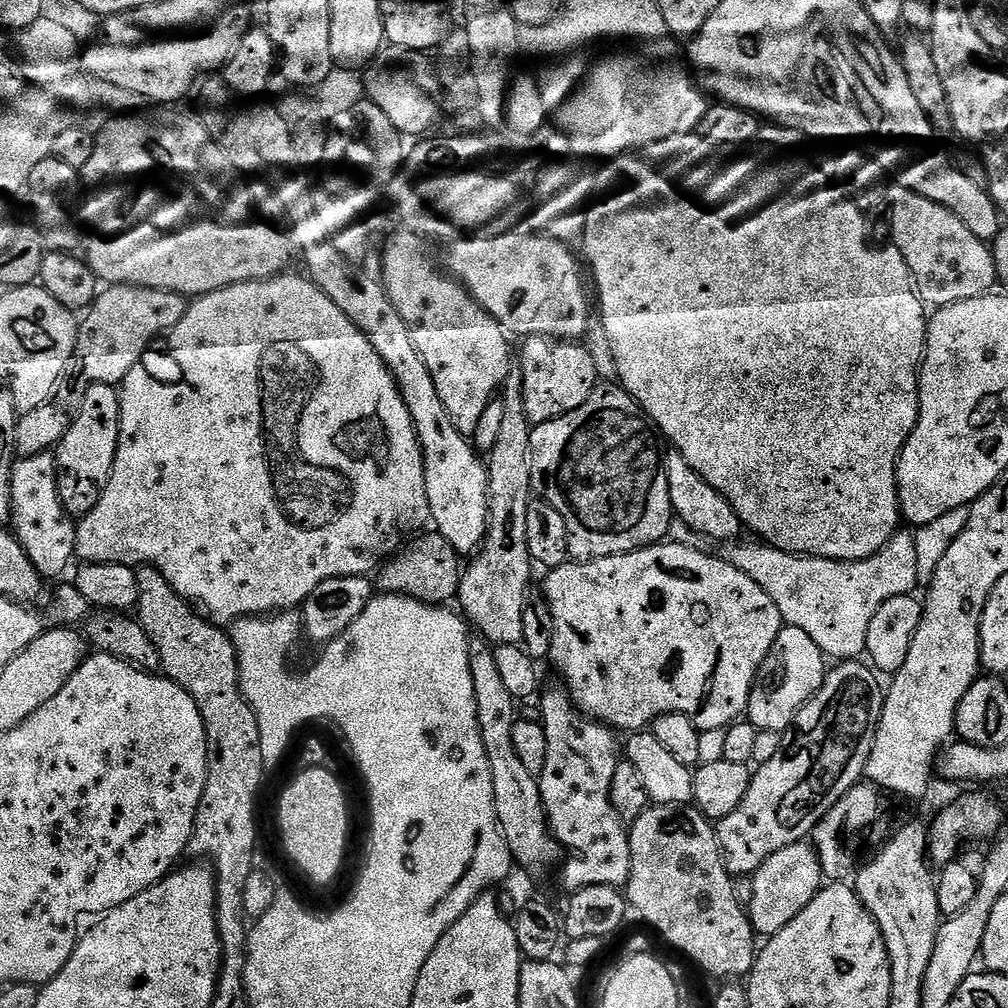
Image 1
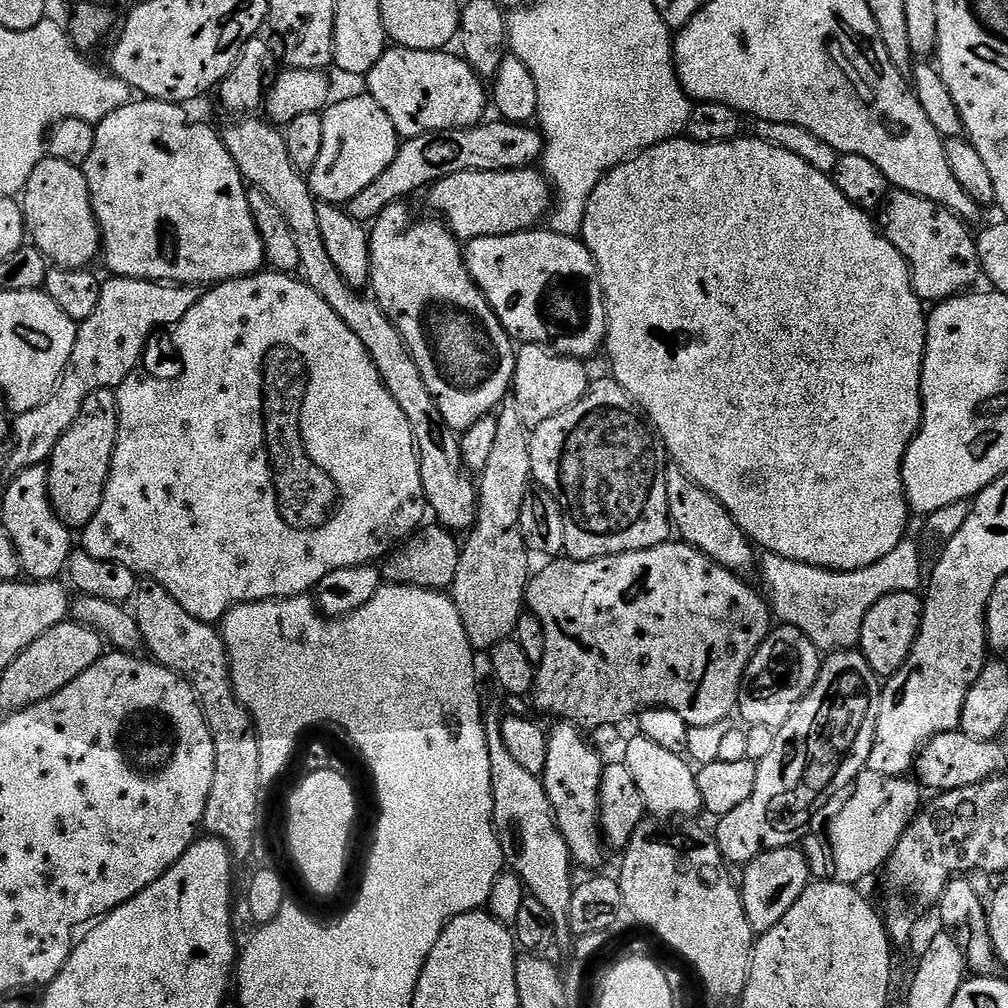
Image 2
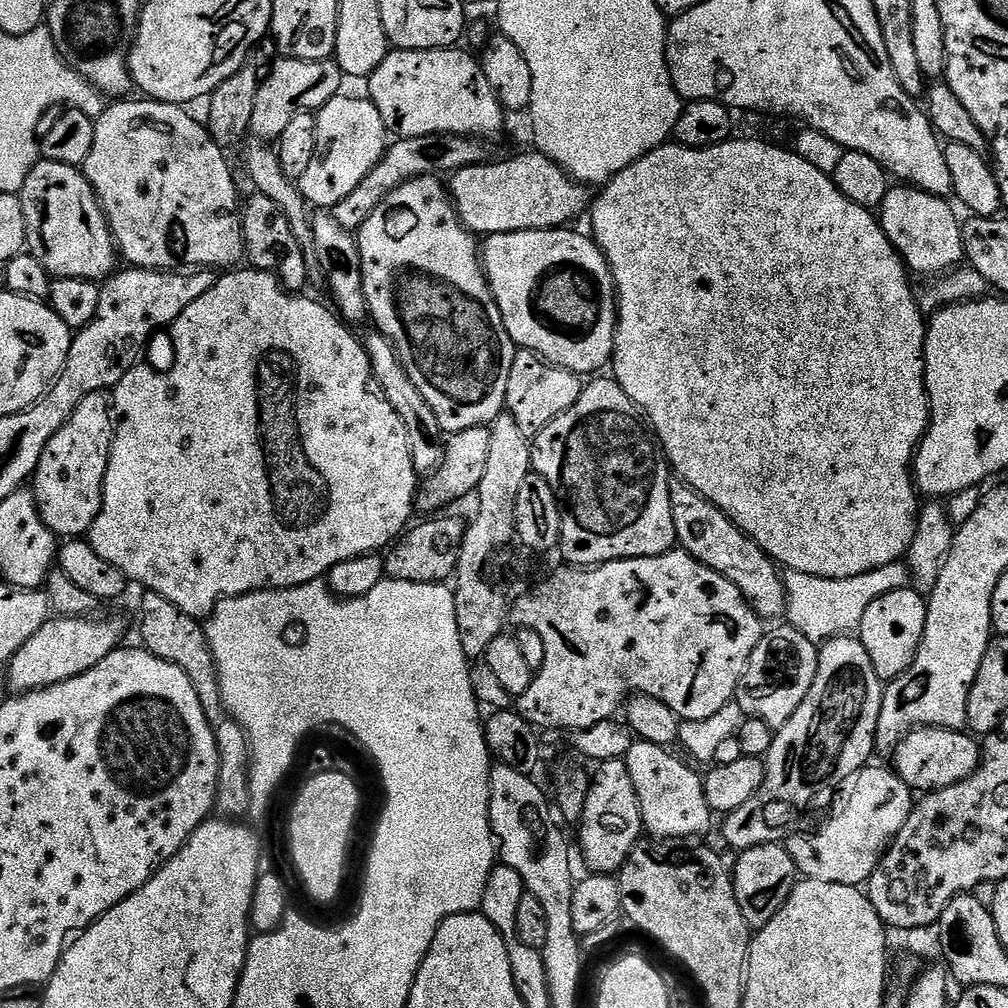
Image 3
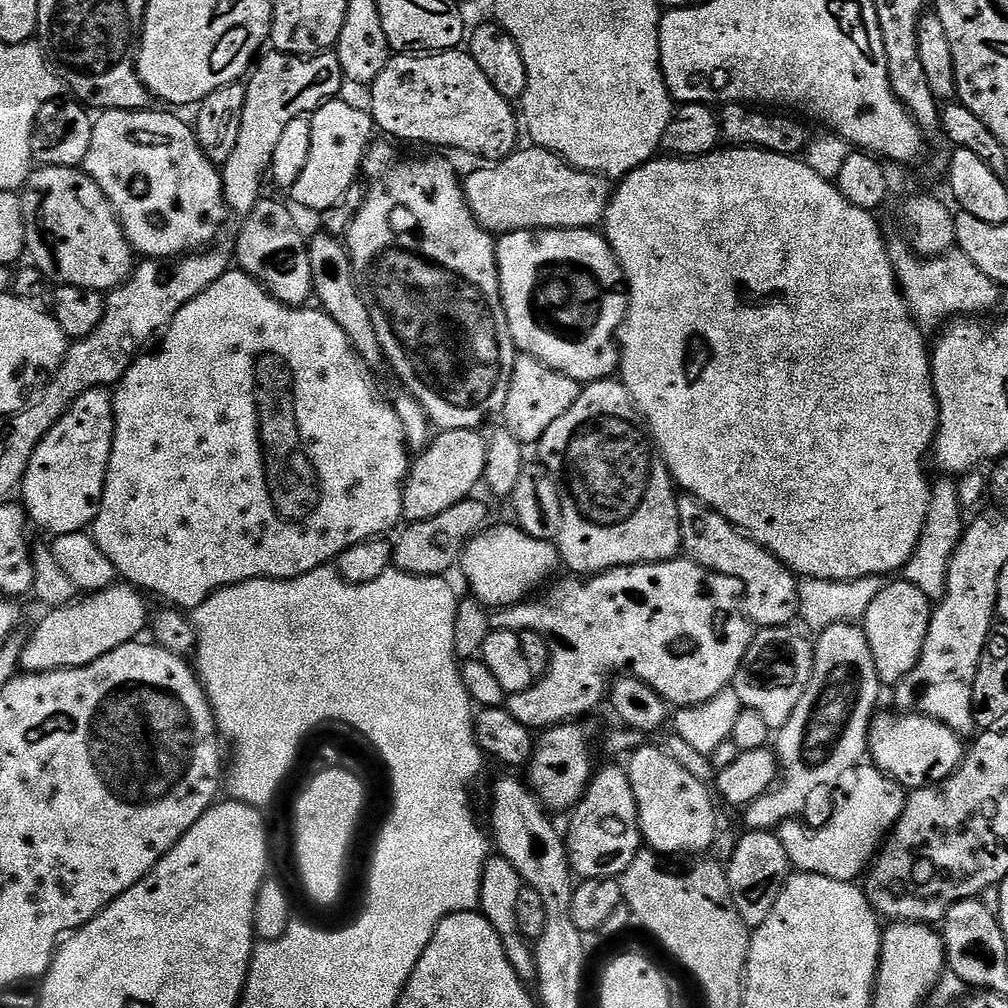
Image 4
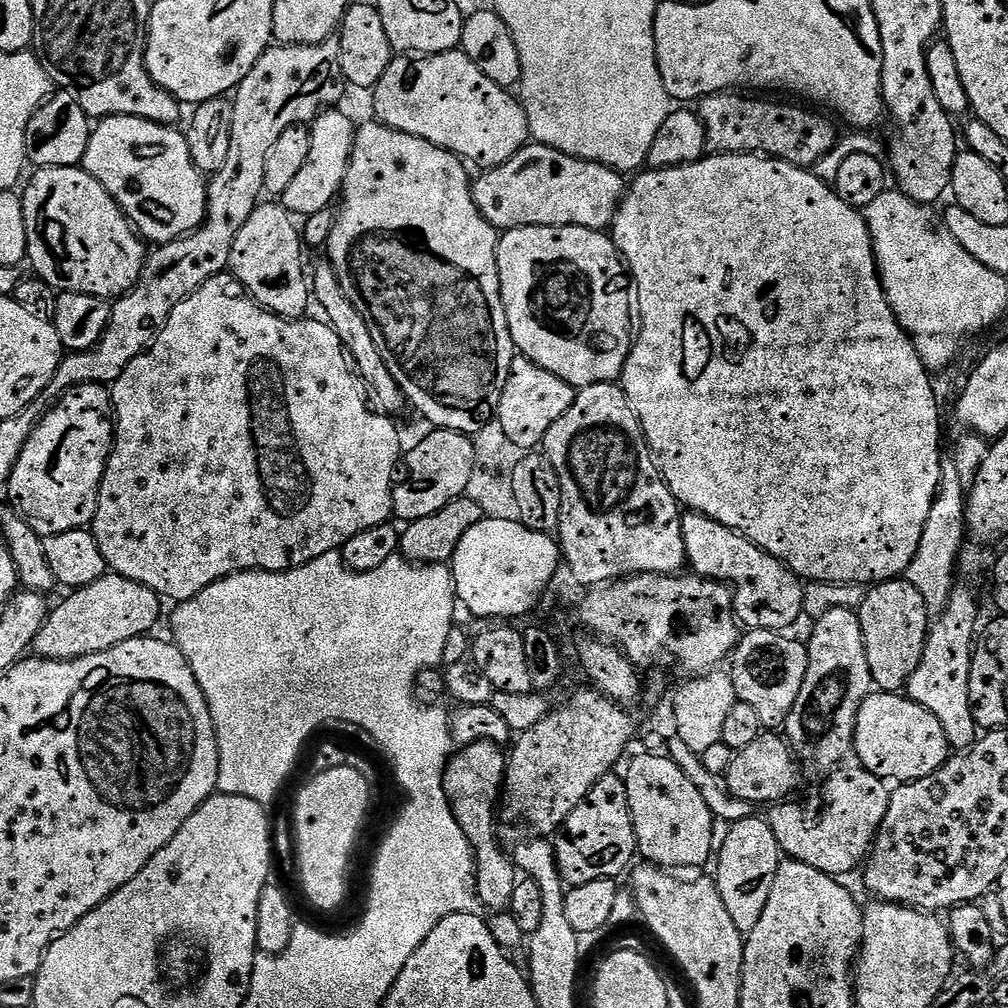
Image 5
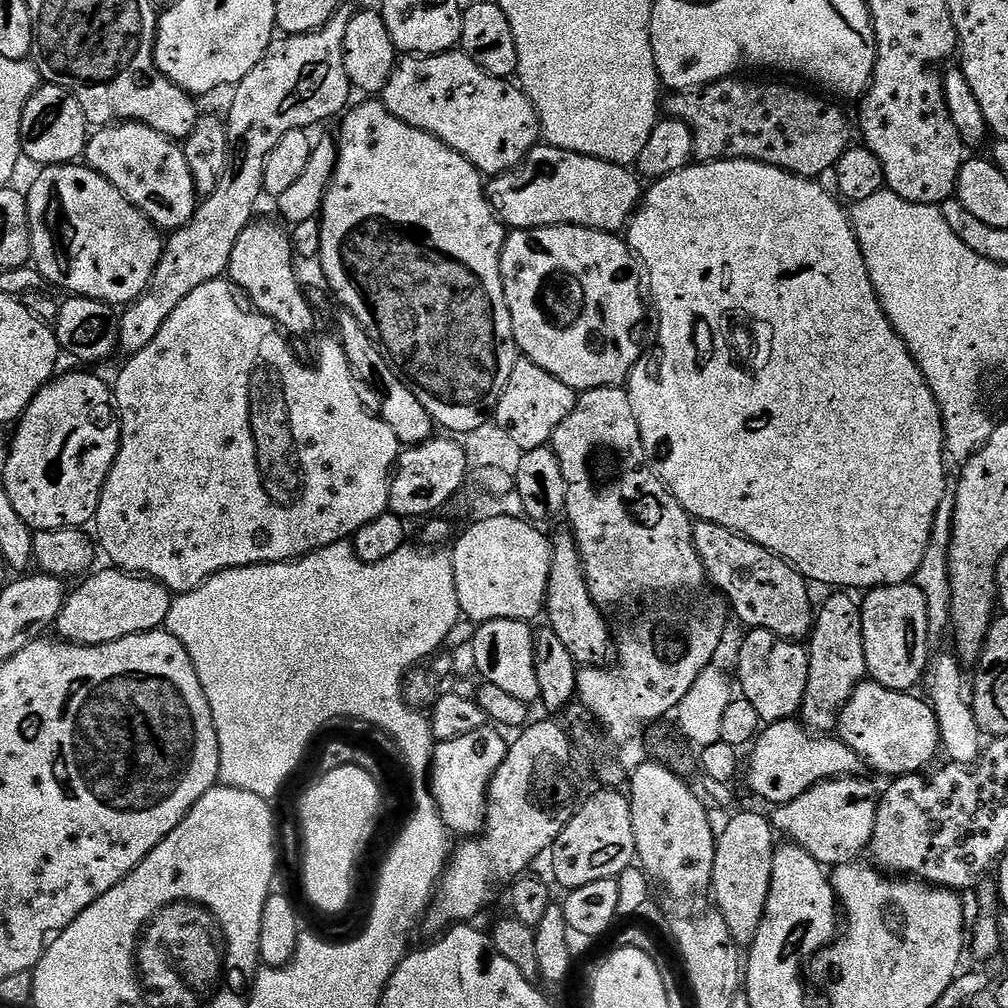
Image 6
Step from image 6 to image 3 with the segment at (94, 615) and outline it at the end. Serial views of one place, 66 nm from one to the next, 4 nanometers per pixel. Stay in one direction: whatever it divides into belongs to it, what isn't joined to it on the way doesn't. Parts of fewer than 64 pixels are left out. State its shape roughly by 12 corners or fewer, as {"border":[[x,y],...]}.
{"border":[[49,618],[9,660],[7,687],[37,692],[121,647],[120,620]]}

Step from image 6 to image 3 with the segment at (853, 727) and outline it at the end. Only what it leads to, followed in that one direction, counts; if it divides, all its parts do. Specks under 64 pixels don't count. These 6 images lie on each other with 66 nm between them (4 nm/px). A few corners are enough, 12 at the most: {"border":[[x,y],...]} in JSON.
{"border":[[951,728],[903,733],[894,771],[916,794],[976,772],[981,745]]}

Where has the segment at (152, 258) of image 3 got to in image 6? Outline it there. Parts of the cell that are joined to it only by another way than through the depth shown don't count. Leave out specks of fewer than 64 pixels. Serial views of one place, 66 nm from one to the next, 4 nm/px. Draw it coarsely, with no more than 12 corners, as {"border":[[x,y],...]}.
{"border":[[150,126],[93,131],[86,164],[161,230],[198,193],[183,147]]}

